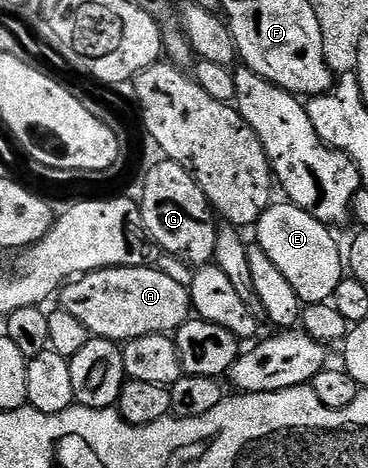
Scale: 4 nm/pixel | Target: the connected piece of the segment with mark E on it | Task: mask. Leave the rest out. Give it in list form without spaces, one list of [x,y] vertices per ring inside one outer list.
[[[274,202],[257,220],[255,224],[255,232],[257,231],[256,246],[261,247],[263,253],[267,253],[267,257],[271,257],[275,269],[279,269],[279,273],[283,273],[283,277],[287,277],[287,281],[291,281],[291,289],[295,289],[295,293],[301,299],[302,304],[324,303],[332,300],[335,289],[341,284],[343,278],[342,248],[341,251],[337,248],[337,243],[333,240],[332,233],[329,232],[332,230],[326,224],[319,222],[315,217],[311,217],[311,213],[299,209],[291,202],[280,202]]]

